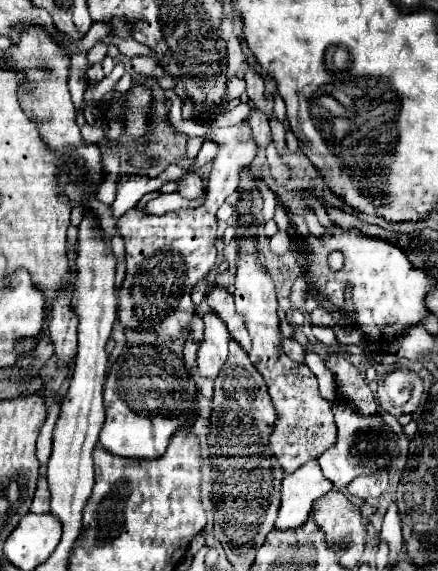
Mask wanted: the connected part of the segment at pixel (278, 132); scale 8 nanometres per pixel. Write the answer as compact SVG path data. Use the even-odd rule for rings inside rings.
M271 114L269 118L269 124L271 124L271 136L273 136L273 144L277 146L279 152L283 152L287 146L285 146L285 126L283 122L277 120L275 114Z

